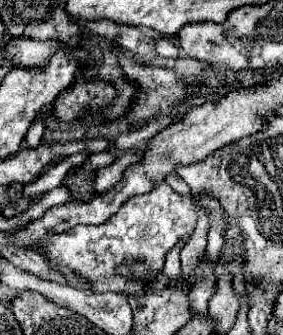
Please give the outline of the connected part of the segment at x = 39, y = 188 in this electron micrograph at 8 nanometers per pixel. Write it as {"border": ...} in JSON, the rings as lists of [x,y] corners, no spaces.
{"border":[[[85,152],[85,154],[75,154],[75,156],[67,156],[67,158],[63,158],[61,162],[53,164],[43,176],[39,176],[35,182],[31,182],[31,184],[27,184],[27,186],[23,188],[23,198],[33,200],[37,194],[45,194],[45,192],[57,188],[57,186],[61,184],[61,180],[65,178],[65,174],[67,174],[71,168],[83,166],[83,162],[85,162],[89,156],[91,156],[89,152]]]}

